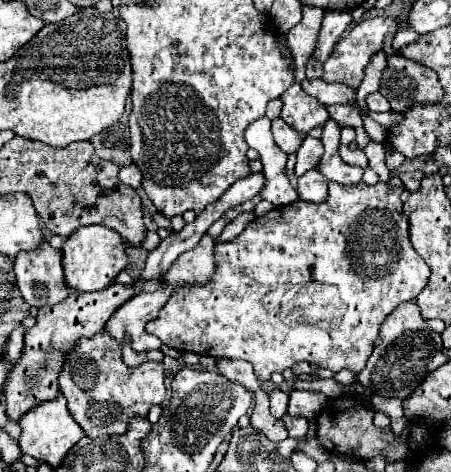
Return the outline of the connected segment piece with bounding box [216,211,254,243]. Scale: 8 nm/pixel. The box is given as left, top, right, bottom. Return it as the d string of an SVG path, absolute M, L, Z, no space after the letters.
M250 211L250 213L240 213L234 221L230 221L230 223L224 227L224 231L218 235L216 243L226 243L228 239L238 237L238 233L240 233L252 219L254 219L254 213L252 213L252 211Z

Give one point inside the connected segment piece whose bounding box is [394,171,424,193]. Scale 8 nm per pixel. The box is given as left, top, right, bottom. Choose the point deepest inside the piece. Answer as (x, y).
(411, 179)

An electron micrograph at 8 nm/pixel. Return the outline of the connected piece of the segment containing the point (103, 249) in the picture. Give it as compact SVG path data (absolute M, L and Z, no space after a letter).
M90 225L72 233L72 237L66 239L62 253L64 253L64 283L68 285L68 289L80 293L106 289L114 281L114 277L122 269L126 269L128 263L122 237L116 231L100 225Z

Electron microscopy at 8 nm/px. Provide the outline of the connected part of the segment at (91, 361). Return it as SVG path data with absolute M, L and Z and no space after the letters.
M104 331L92 339L82 339L78 349L68 353L60 373L60 389L68 401L70 415L88 437L126 433L134 415L148 415L148 409L166 397L162 363L128 367L120 357L120 345Z

